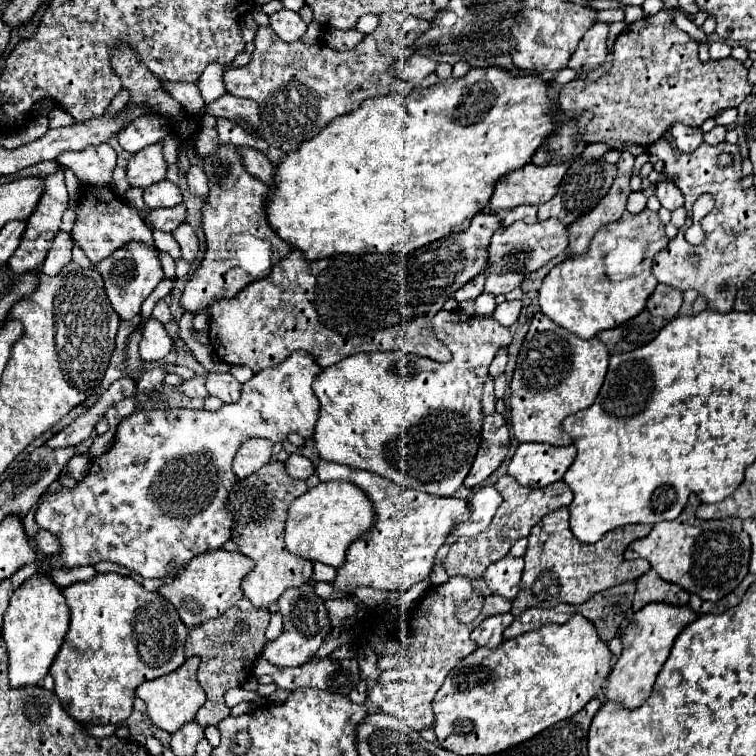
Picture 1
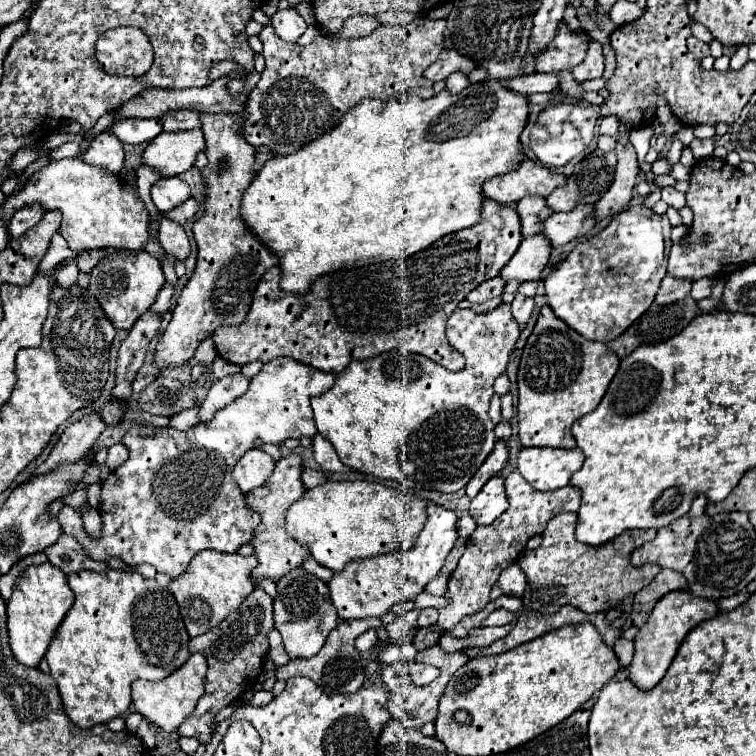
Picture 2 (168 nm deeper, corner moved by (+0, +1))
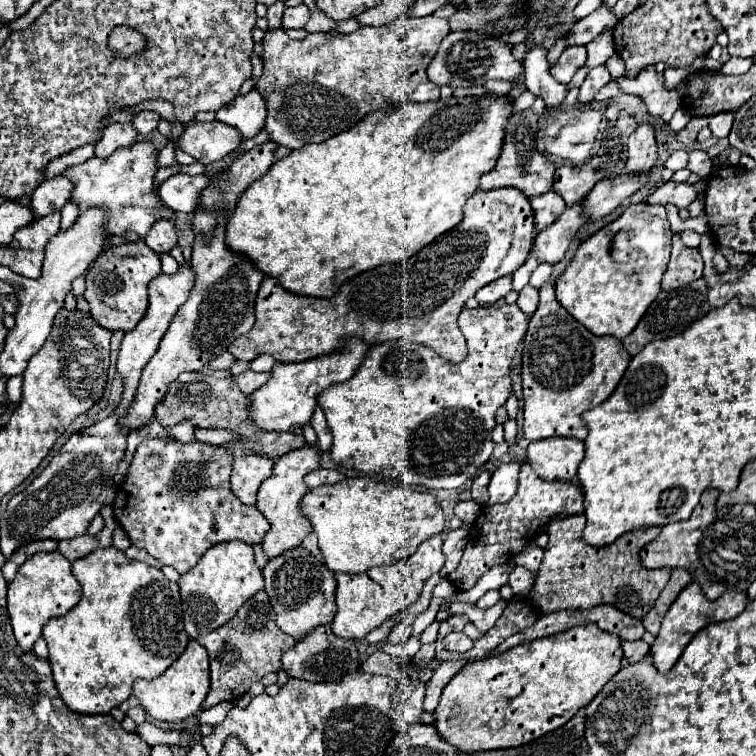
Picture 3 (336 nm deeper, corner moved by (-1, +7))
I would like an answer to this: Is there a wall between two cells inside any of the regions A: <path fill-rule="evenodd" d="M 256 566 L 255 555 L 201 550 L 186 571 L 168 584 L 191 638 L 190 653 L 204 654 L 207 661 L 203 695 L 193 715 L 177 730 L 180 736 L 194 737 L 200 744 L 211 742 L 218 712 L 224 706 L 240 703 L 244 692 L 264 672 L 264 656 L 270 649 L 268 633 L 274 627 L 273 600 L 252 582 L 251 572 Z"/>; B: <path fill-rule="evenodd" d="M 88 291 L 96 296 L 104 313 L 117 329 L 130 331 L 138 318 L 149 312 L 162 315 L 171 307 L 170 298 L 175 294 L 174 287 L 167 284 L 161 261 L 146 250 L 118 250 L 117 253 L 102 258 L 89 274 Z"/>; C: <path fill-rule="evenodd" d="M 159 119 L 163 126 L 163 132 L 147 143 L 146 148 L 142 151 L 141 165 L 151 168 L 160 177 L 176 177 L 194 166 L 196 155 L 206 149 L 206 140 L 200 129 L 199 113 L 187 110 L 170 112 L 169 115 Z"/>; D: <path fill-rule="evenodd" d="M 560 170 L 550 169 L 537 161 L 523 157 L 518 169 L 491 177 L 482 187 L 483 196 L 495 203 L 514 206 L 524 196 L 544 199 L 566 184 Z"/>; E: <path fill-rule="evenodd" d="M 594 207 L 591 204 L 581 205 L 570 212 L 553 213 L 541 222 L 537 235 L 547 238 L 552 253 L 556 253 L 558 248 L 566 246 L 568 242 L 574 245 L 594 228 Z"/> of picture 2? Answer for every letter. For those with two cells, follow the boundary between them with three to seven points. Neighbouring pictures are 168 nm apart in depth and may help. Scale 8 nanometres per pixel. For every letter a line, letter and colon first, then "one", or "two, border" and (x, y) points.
A: two, border (255, 585), (234, 611), (214, 627), (191, 639)
B: two, border (166, 284), (157, 293), (147, 311)
C: two, border (199, 128), (174, 132), (163, 131)
D: one
E: one

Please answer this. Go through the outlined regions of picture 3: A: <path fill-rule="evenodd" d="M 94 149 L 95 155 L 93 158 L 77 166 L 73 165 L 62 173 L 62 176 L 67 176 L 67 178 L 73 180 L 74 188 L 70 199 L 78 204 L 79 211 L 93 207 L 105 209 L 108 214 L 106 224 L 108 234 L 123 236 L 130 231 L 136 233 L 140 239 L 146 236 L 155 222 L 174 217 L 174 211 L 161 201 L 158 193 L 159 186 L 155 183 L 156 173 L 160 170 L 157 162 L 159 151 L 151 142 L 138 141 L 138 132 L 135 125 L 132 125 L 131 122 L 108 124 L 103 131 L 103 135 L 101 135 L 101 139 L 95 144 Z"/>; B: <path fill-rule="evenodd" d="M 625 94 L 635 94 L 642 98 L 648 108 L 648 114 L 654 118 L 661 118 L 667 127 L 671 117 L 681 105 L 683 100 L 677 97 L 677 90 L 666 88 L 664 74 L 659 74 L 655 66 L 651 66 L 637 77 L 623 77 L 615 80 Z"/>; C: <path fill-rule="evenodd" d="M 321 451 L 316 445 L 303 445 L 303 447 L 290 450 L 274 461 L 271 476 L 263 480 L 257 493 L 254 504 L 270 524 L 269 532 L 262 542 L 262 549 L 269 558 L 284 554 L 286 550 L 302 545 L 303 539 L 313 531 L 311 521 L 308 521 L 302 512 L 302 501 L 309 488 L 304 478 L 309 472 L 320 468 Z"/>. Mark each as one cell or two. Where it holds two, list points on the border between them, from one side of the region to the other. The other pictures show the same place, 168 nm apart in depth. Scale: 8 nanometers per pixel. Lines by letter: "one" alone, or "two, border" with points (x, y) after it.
A: two, border (137, 141), (117, 148), (108, 156), (94, 156)
B: one
C: one

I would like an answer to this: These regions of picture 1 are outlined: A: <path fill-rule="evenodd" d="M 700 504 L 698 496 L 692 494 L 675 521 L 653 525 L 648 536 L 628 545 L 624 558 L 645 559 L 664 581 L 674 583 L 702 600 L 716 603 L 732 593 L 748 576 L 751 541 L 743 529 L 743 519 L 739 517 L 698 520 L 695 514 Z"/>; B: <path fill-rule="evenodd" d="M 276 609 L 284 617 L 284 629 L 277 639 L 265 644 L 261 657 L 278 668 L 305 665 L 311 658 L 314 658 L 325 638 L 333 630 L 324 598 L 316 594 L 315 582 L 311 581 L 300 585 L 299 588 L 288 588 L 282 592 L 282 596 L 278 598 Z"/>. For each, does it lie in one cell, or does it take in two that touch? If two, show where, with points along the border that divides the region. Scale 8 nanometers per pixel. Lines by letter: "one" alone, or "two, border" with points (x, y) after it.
A: one
B: one

